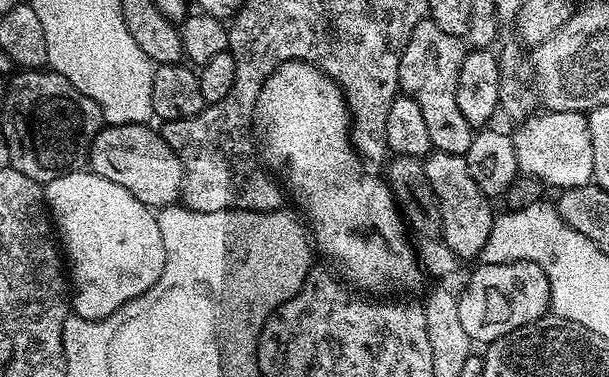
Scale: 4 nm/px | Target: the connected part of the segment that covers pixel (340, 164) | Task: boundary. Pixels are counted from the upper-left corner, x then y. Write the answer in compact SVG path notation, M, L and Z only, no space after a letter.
M286 61L279 69L272 71L264 87L260 87L254 123L265 160L275 170L282 169L286 176L285 188L289 192L291 189L299 207L306 209L305 220L317 252L319 249L324 256L339 261L347 282L355 286L363 285L358 286L363 290L386 289L389 285L394 289L414 289L421 283L424 269L415 246L413 249L406 238L408 225L394 192L381 176L378 178L370 173L362 173L363 166L359 164L352 144L352 118L346 106L346 97L342 94L342 88L328 74L307 61Z

